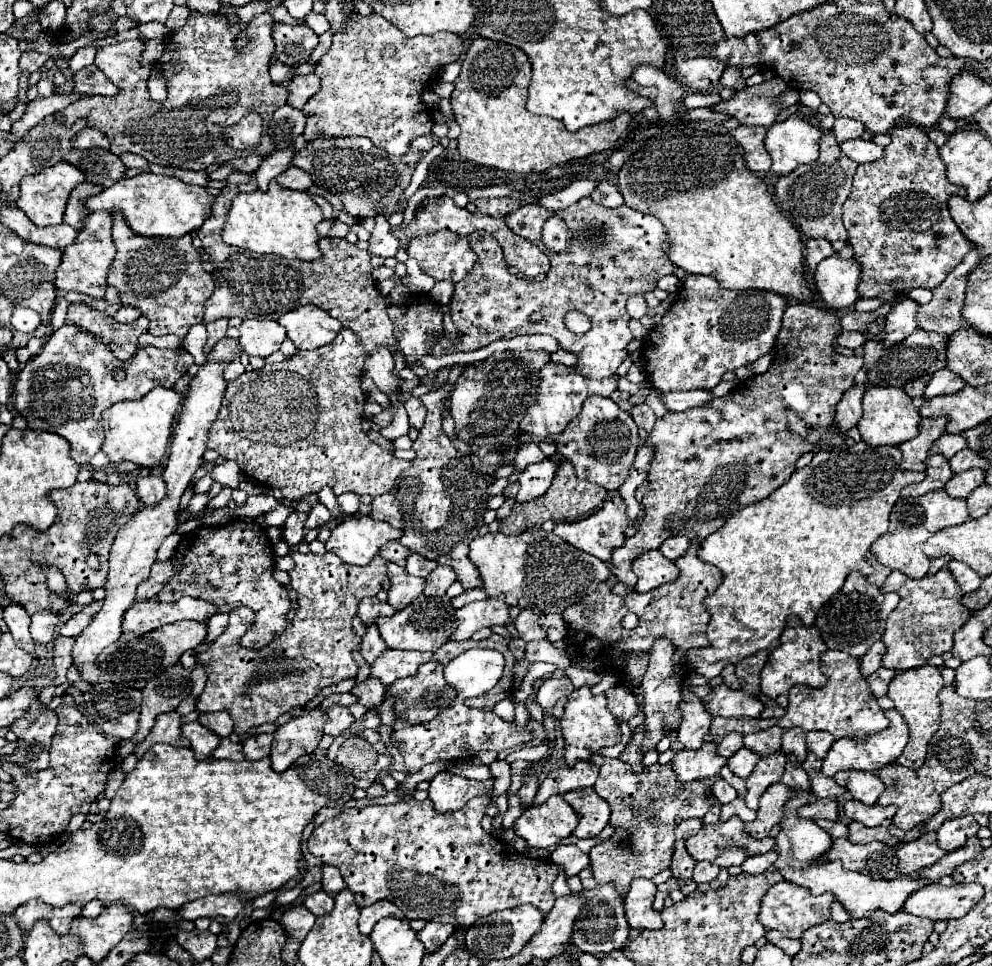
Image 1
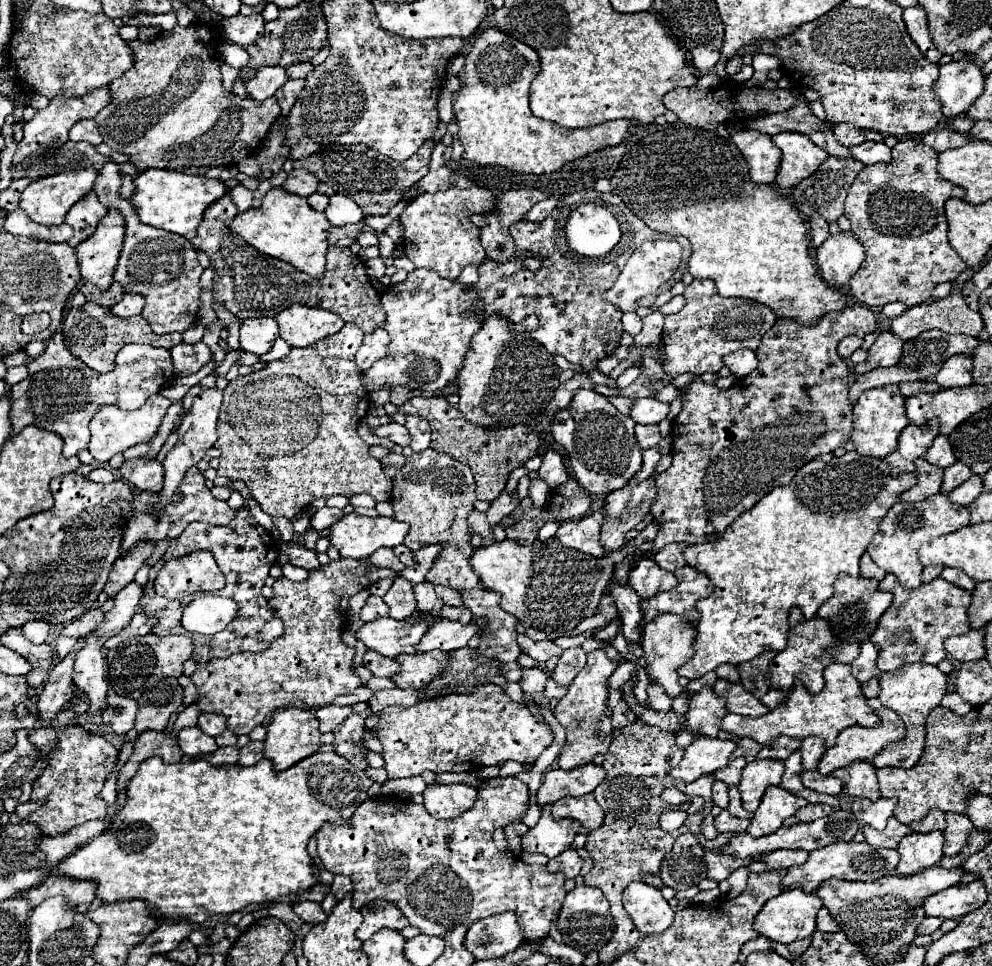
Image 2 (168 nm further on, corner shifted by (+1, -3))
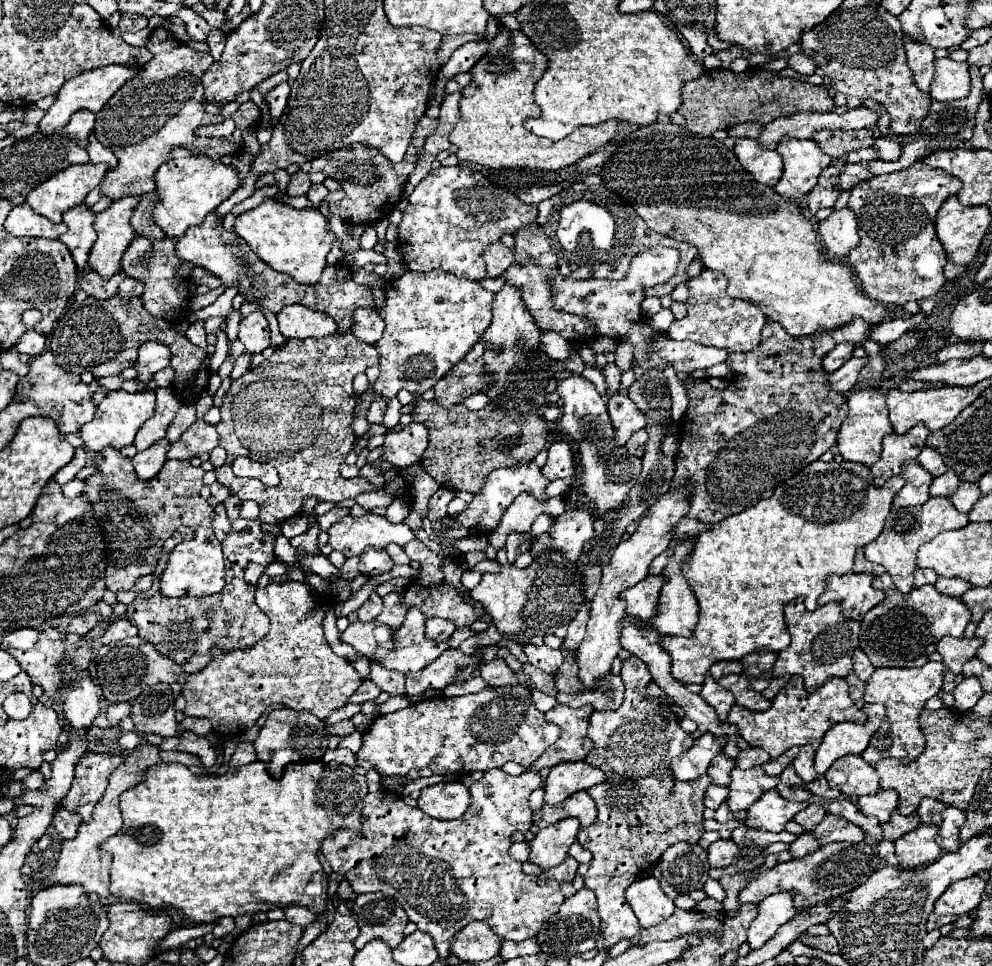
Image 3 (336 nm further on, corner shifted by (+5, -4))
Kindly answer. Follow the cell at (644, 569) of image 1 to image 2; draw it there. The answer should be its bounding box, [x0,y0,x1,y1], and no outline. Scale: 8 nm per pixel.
[629,557,677,599]

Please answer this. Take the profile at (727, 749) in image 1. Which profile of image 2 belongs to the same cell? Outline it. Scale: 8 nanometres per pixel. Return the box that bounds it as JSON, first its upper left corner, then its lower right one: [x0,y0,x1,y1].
[731,737,761,763]

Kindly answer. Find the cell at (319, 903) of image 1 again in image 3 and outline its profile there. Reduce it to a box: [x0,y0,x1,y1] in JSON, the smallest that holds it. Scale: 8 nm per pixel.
[285,904,317,928]

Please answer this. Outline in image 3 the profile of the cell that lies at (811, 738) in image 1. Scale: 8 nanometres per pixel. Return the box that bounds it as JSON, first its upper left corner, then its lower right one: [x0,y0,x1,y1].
[793,744,817,782]

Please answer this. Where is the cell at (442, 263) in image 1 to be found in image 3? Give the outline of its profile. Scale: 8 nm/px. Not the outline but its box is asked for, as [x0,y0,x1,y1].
[397,166,537,280]

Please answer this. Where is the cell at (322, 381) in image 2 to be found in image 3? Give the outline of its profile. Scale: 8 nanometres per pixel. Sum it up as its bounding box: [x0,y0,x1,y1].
[215,332,379,524]

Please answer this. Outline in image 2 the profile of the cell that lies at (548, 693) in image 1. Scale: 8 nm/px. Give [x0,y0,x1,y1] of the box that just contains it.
[555,647,585,685]

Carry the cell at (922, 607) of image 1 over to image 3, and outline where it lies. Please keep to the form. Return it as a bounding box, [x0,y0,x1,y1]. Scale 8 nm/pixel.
[861,574,971,668]

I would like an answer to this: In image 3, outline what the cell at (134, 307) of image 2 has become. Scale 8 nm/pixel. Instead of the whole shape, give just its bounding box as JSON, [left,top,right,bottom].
[117,278,144,300]

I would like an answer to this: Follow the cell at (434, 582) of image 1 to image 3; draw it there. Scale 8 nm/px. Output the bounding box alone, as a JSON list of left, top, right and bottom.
[395,606,427,646]

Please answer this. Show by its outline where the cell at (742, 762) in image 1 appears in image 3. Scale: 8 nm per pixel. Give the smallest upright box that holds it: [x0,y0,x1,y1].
[707,756,735,786]

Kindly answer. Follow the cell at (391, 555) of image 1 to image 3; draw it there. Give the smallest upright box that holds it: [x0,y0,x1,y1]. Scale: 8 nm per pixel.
[359,548,393,578]

